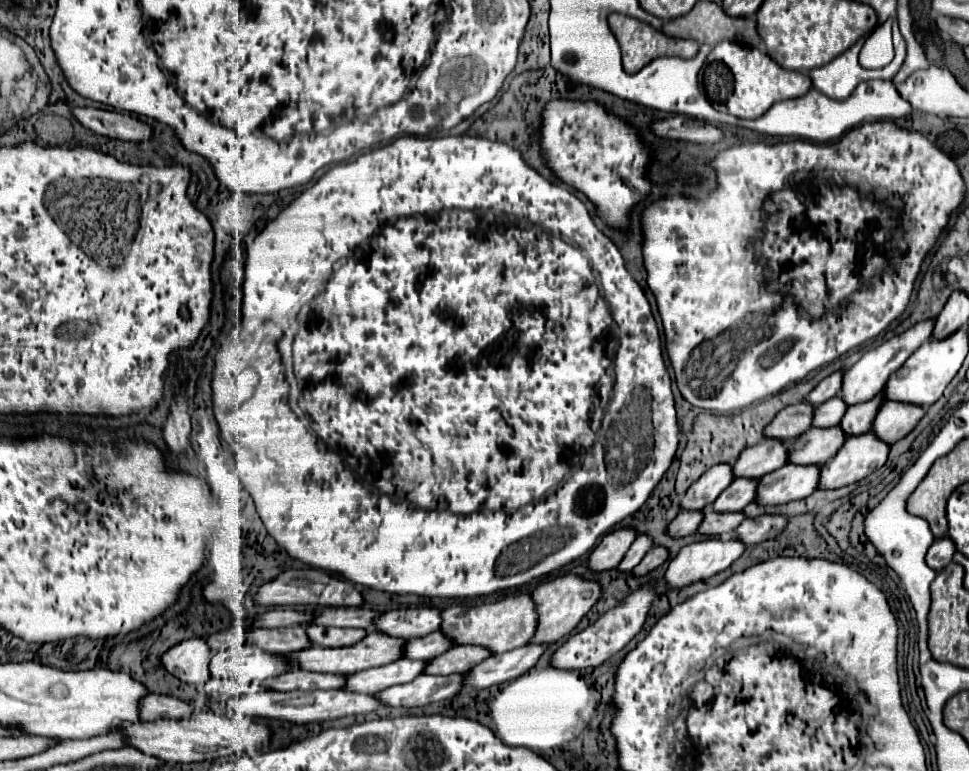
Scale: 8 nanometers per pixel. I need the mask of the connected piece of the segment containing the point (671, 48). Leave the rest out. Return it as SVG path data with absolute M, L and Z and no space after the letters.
M616 12L610 14L608 16L608 26L614 32L614 36L616 36L616 40L618 40L620 48L622 48L622 64L624 64L624 70L628 74L634 74L638 70L642 70L648 62L652 62L654 58L660 58L660 56L694 58L696 52L698 52L698 42L670 38L664 32L652 28L650 24L646 24L642 20L636 20L636 18L630 18L630 16L624 16L624 14L616 14Z

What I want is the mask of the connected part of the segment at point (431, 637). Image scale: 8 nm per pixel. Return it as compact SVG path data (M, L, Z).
M432 632L424 638L412 638L406 642L406 658L408 660L432 660L438 654L444 654L452 648L450 638L440 632Z

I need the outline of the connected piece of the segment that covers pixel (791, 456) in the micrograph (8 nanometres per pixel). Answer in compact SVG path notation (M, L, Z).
M840 426L834 428L810 428L806 434L800 434L794 442L788 444L788 462L794 464L816 464L822 466L844 444L846 436Z

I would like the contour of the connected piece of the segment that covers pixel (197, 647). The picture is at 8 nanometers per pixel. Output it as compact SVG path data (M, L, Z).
M190 638L166 650L160 656L160 664L166 672L176 676L178 680L198 686L210 678L208 672L210 654L212 652L202 638Z

